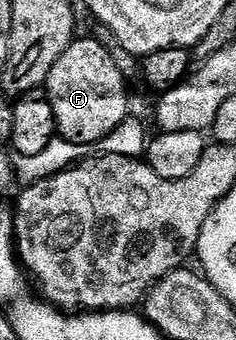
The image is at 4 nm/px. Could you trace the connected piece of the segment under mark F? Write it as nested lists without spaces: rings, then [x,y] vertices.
[[[75,38],[68,49],[52,65],[52,73],[46,79],[44,90],[50,95],[52,101],[52,113],[56,113],[56,125],[58,126],[58,135],[68,140],[70,143],[79,143],[80,145],[97,145],[98,142],[109,140],[110,134],[123,123],[128,117],[126,111],[130,103],[126,100],[126,87],[128,81],[116,69],[116,61],[112,61],[112,53],[103,43],[98,42],[97,38],[82,39]]]

